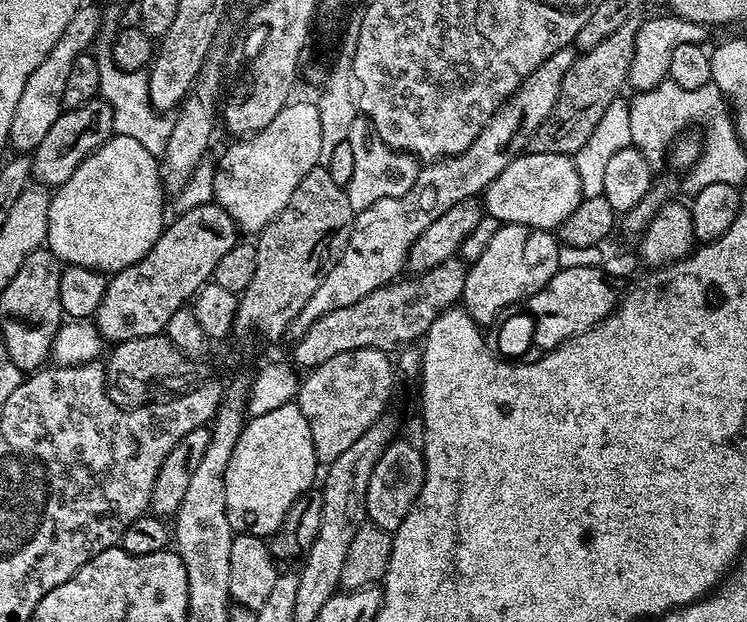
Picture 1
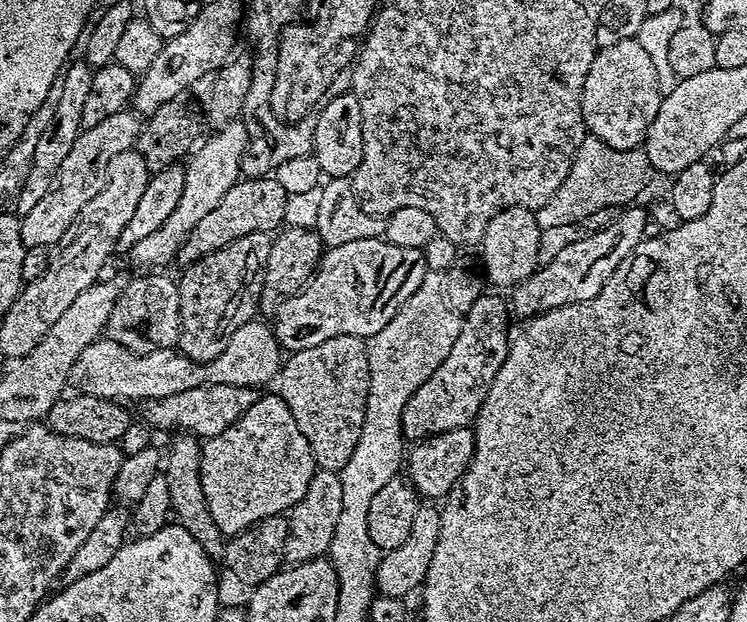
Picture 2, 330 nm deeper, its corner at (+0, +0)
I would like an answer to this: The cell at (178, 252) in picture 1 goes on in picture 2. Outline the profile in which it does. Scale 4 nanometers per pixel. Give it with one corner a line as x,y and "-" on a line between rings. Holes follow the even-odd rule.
271,175
237,180
234,186
230,186
230,190
226,190
222,202
218,202
218,206
214,206
214,210
205,214
202,222
190,230
186,242
178,250
175,263
180,266
190,265
214,250
222,250
222,246
242,238
242,234
275,233
284,224
287,201
288,192
282,190
282,186

